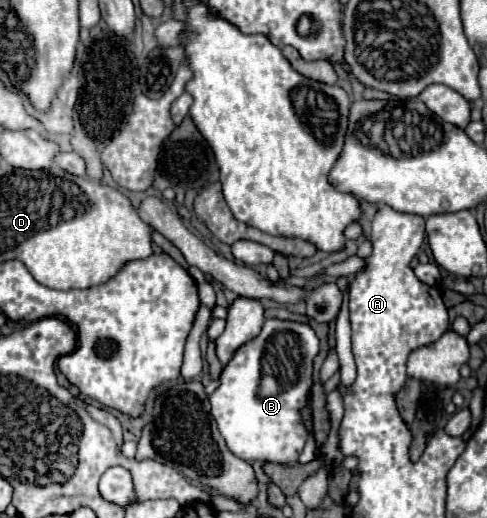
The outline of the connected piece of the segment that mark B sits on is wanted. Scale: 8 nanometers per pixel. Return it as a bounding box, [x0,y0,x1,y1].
[209,319,319,465]

